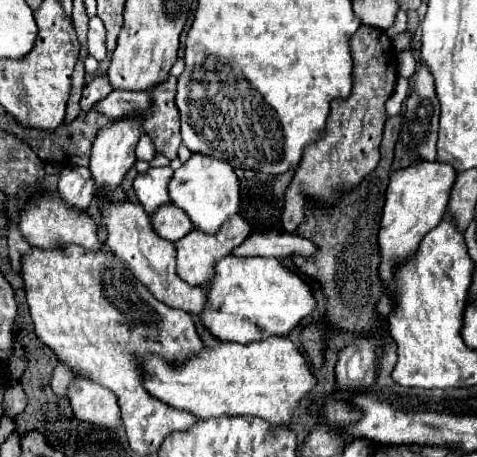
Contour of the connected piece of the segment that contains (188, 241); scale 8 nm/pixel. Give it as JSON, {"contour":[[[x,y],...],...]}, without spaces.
{"contour":[[[232,215],[214,235],[192,229],[188,235],[176,241],[176,273],[188,285],[206,285],[210,281],[210,275],[214,275],[214,261],[232,253],[234,245],[242,243],[246,235],[250,235],[250,225],[240,215]]]}

